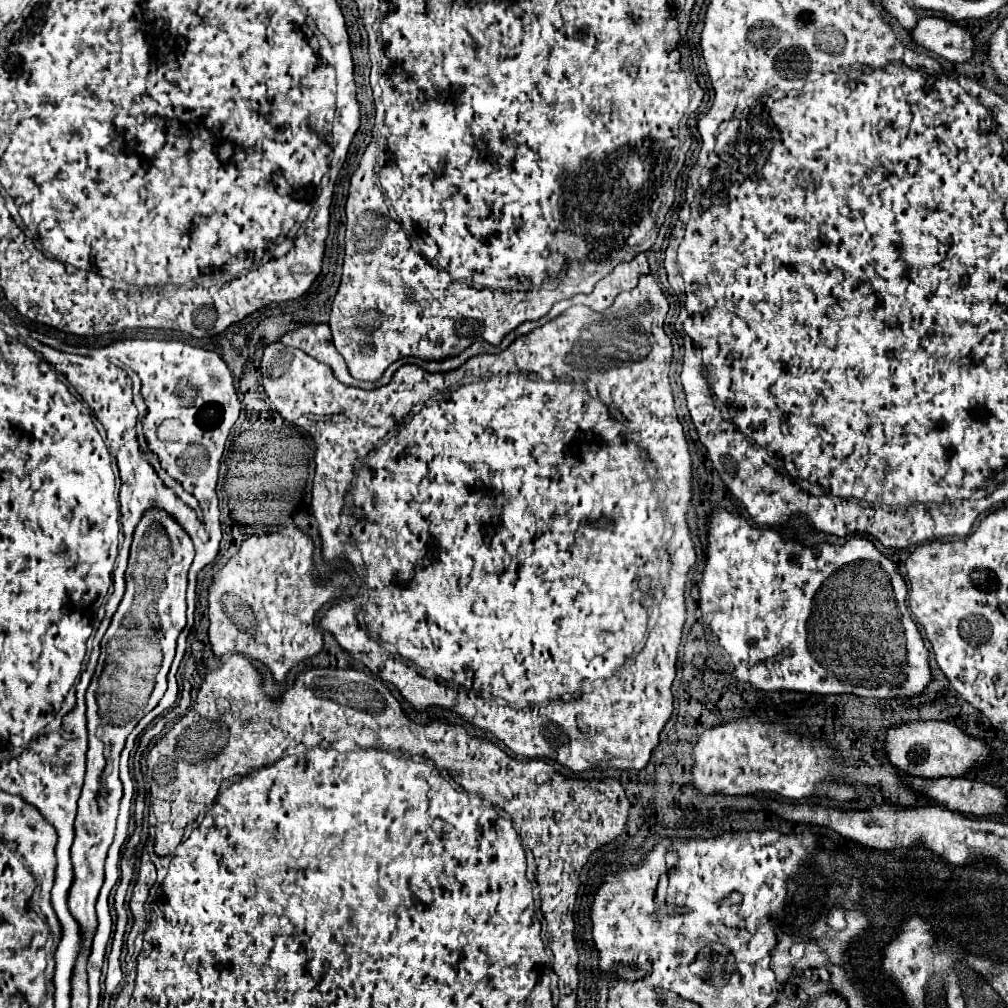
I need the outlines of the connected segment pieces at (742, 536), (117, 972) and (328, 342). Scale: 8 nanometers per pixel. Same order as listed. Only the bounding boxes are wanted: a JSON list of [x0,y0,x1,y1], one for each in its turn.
[[700,509,932,701],[106,933,122,997],[280,325,406,389]]

